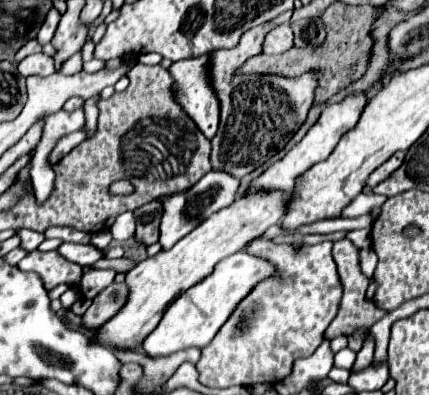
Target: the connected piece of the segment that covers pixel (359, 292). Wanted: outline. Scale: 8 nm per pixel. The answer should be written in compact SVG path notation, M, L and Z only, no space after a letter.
M341 239L341 241L335 243L333 251L335 251L335 263L337 263L339 279L343 283L343 299L339 303L339 311L337 311L335 319L331 321L331 327L327 329L327 335L325 335L327 339L337 337L337 333L351 335L355 329L369 329L375 321L379 321L385 315L385 311L379 311L371 301L365 299L365 291L367 291L369 279L359 271L359 249L351 241Z

